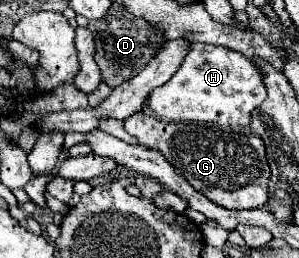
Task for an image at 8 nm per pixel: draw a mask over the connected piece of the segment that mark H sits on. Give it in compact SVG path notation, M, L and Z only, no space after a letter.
M194 43L190 53L184 57L182 67L174 73L174 77L154 89L148 97L150 109L154 111L156 117L162 121L206 121L206 123L216 123L220 127L248 127L252 119L252 111L266 99L266 87L258 73L254 73L254 65L246 61L240 53L234 53L232 49L222 49L218 45L204 45L204 43Z

